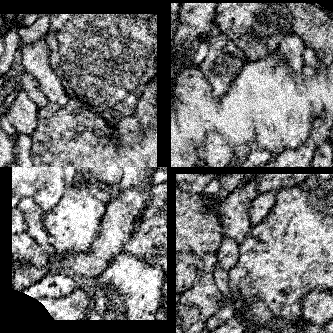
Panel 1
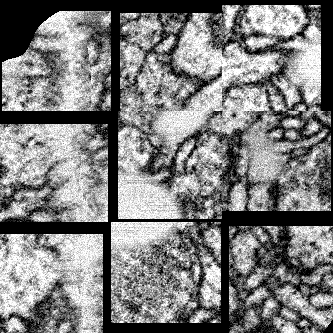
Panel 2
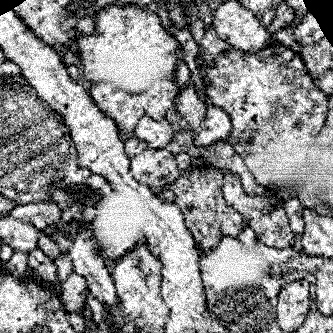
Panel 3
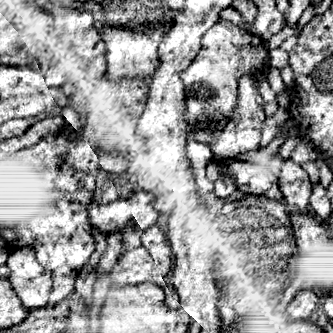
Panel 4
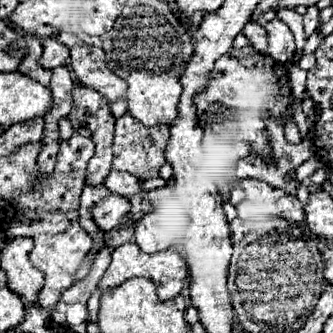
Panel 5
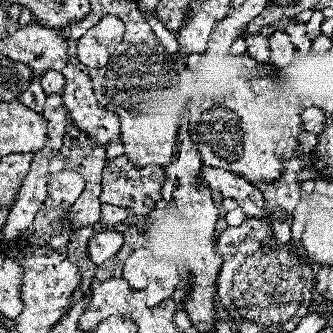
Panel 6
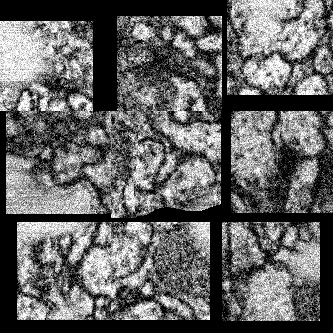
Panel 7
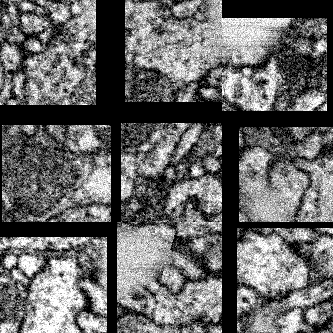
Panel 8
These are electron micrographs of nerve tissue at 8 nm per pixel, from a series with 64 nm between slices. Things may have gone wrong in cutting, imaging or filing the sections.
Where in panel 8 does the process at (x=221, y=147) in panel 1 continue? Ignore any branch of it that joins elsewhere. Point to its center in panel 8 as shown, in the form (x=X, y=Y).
(x=252, y=171)

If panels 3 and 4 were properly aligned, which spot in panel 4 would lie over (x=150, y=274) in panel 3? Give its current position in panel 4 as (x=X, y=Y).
(x=198, y=76)

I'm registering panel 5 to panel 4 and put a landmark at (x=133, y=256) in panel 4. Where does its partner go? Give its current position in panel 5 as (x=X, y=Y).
(x=126, y=249)

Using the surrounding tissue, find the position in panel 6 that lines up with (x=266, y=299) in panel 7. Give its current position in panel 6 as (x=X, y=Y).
(x=272, y=160)

